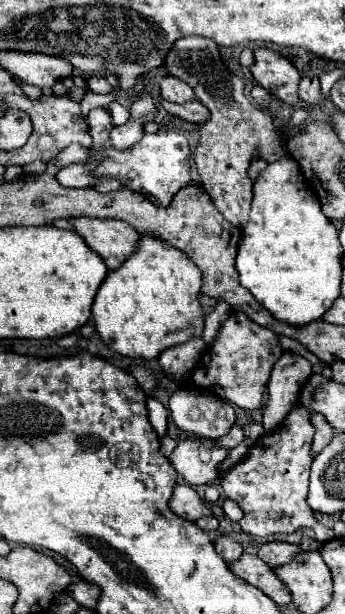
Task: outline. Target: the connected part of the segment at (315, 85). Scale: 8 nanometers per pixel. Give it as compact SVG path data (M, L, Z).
M306 76L300 82L300 100L314 106L324 100L324 94L320 90L320 80L316 76Z

